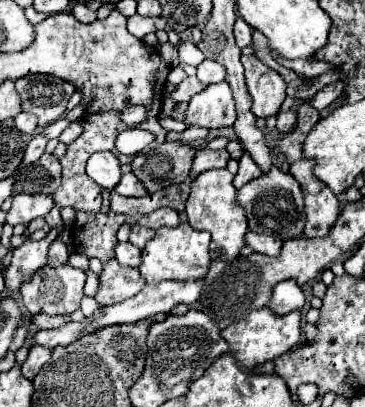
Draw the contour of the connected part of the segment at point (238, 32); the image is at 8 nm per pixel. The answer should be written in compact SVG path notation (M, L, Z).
M242 17L236 19L234 37L236 37L236 45L238 45L240 49L242 49L242 47L248 47L250 41L252 41L252 27L250 27Z

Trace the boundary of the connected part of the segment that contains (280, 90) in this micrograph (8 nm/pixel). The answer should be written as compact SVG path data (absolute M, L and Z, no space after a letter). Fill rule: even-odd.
M242 55L242 65L246 69L248 93L252 95L252 113L262 119L276 115L286 99L284 79L256 55Z

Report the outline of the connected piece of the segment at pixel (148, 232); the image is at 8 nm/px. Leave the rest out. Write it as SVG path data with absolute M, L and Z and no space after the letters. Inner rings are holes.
M134 225L134 227L132 227L132 233L130 233L130 243L136 245L138 249L144 249L146 243L148 243L152 237L154 237L154 231L152 231L152 229Z

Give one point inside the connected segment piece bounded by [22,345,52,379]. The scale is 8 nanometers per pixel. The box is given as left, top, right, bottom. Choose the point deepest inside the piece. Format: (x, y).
(38, 355)

